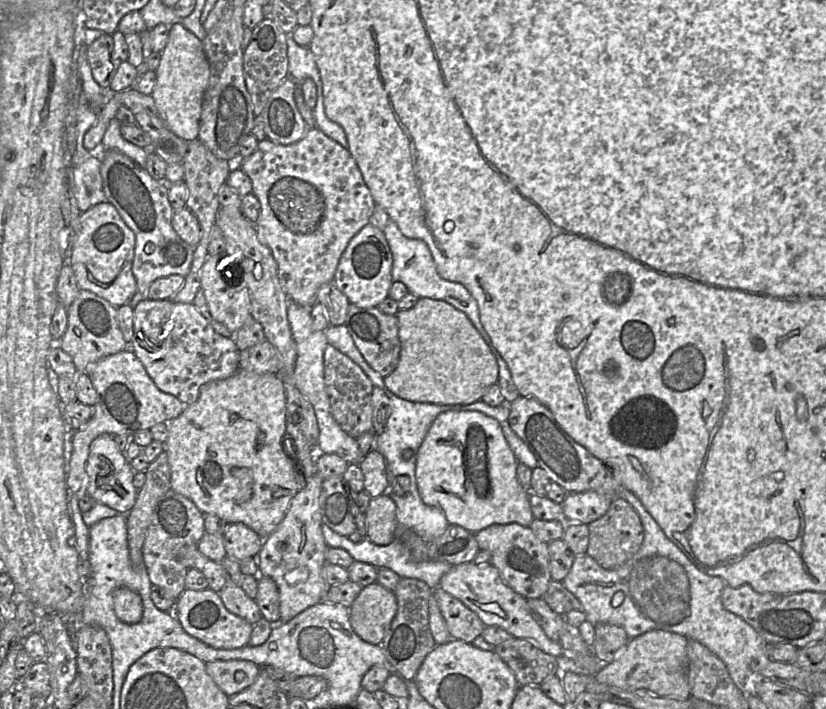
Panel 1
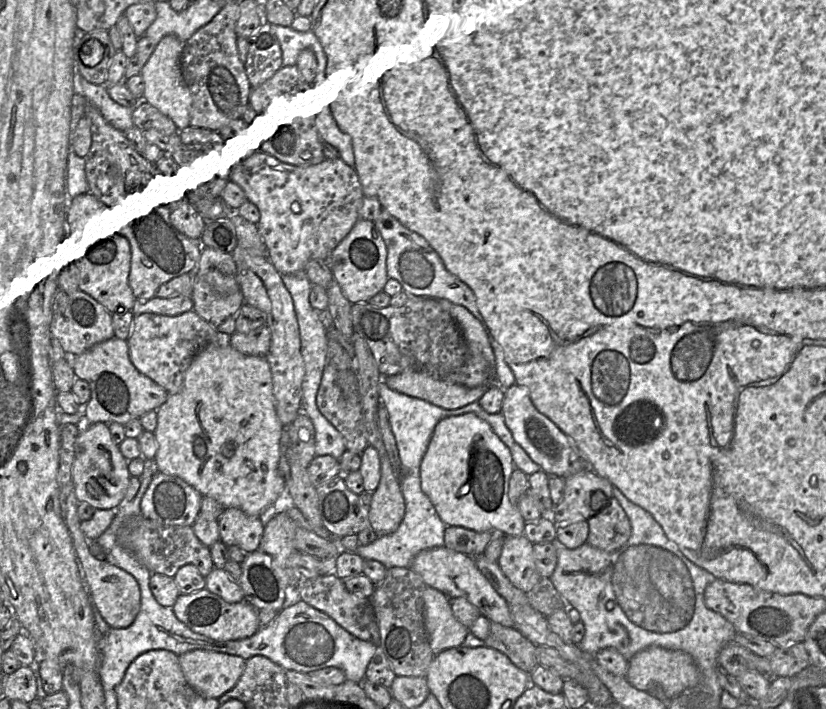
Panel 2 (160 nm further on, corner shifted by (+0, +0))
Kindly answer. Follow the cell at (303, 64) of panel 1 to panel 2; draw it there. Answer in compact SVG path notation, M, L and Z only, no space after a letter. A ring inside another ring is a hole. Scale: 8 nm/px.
M269 27L273 30L280 44L283 66L289 68L297 67L299 55L304 51L310 51L315 57L317 70L320 69L320 52L315 46L313 36L303 36L290 27Z

